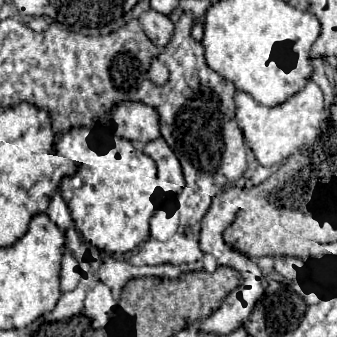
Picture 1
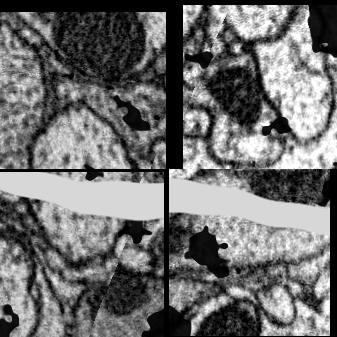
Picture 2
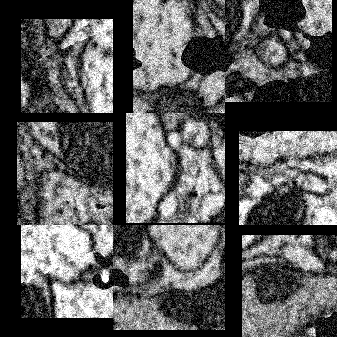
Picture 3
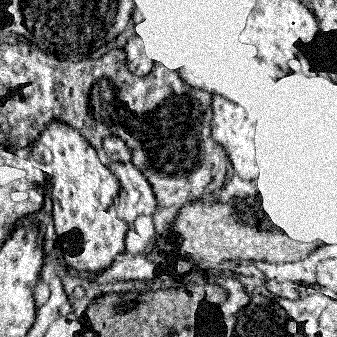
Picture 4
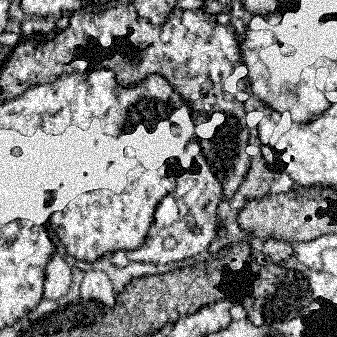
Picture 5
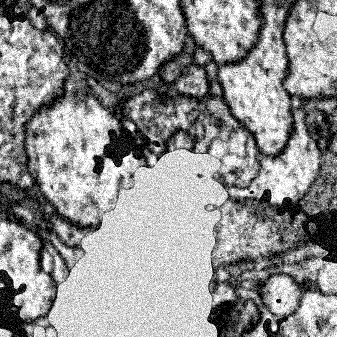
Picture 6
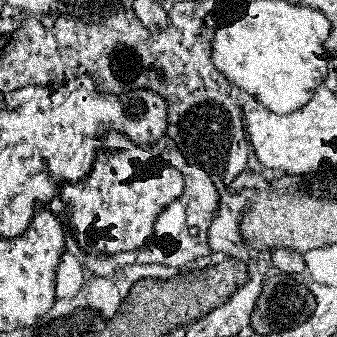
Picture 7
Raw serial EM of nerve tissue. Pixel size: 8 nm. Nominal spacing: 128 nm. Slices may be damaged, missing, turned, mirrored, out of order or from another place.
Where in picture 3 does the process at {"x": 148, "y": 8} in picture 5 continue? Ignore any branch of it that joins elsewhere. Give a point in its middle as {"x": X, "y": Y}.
{"x": 272, "y": 51}

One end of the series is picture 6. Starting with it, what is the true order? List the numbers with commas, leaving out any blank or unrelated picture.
6, 2, 3, 4, 1, 7, 5

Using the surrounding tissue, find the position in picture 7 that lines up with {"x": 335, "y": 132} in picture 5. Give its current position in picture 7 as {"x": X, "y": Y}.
{"x": 324, "y": 127}

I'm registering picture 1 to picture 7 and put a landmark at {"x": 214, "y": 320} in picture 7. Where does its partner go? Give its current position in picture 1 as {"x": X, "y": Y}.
{"x": 216, "y": 320}

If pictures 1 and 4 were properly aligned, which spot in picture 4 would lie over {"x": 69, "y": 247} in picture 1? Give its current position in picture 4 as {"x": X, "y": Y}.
{"x": 50, "y": 264}

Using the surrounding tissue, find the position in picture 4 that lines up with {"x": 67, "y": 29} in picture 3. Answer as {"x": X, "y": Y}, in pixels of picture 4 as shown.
{"x": 30, "y": 125}

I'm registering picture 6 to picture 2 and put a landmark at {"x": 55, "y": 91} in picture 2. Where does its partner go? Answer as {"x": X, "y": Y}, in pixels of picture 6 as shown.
{"x": 62, "y": 83}

